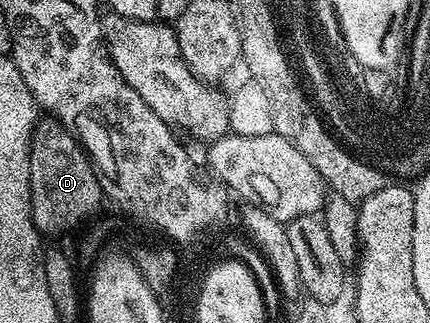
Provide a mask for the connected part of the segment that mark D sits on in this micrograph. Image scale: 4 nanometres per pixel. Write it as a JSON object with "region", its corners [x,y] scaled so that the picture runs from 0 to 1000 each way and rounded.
{"region":[[[123,372],[88,375],[67,474],[67,576],[77,607],[77,687],[98,731],[130,731],[153,703],[177,697],[226,638],[226,545],[214,502],[198,483],[177,424]]]}

